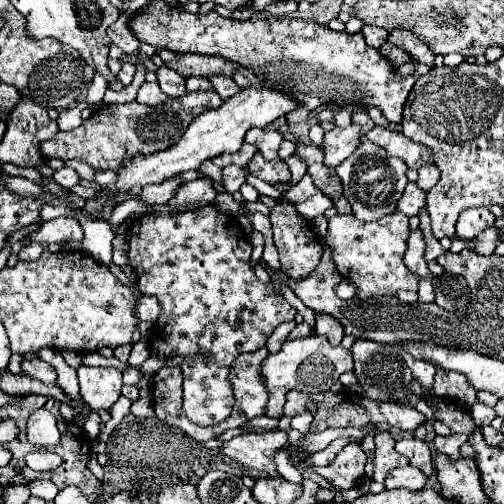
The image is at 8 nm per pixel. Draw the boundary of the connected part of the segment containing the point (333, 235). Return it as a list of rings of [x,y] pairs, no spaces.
[[[401,211],[385,215],[371,223],[363,223],[349,213],[329,219],[329,229],[324,240],[329,247],[333,247],[333,261],[339,273],[357,287],[355,299],[365,301],[379,295],[395,297],[401,289],[417,293],[417,275],[411,275],[411,271],[407,271],[407,265],[403,263],[407,235],[409,223],[407,215],[403,215]]]

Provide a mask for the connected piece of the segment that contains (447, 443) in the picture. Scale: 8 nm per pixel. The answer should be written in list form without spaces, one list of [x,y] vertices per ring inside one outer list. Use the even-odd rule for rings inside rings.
[[[437,435],[435,437],[435,443],[437,443],[437,451],[439,453],[443,453],[443,455],[447,455],[449,459],[459,459],[461,455],[459,455],[459,447],[463,445],[463,443],[467,443],[467,435],[451,435],[451,437],[441,437],[441,435]]]

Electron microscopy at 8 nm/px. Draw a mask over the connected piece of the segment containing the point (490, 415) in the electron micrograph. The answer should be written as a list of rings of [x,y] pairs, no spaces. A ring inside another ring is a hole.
[[[475,403],[475,405],[471,405],[469,413],[471,413],[471,419],[475,421],[477,427],[489,425],[489,423],[495,419],[495,409],[489,407],[489,405],[485,405],[485,403]]]

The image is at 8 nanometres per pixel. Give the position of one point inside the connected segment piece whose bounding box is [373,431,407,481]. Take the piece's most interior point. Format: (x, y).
(386, 458)

